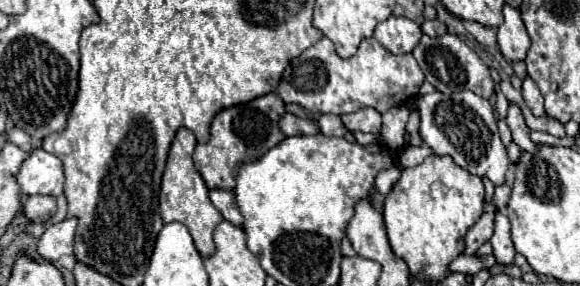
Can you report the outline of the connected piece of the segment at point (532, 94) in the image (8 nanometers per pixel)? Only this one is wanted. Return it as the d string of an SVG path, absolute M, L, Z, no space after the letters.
M527 76L523 80L523 90L521 90L527 106L531 108L531 112L535 116L545 116L545 110L543 110L543 94L539 92L539 88L535 86L535 82L531 82L531 78Z

